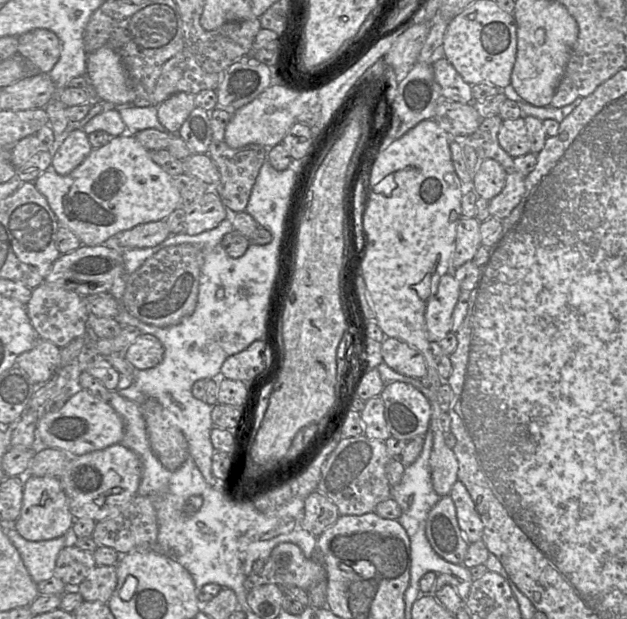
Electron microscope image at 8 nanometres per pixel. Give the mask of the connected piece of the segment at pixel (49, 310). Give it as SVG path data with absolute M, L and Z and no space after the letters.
M43 282L32 290L26 309L38 336L52 342L59 348L65 347L72 340L87 333L89 340L91 340L92 333L88 327L90 313L84 304L83 296L74 291Z

